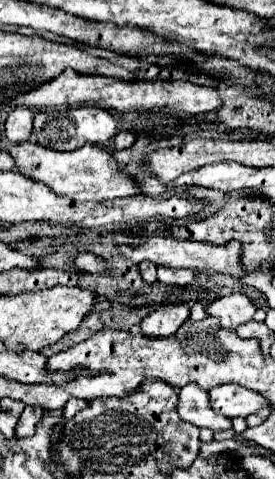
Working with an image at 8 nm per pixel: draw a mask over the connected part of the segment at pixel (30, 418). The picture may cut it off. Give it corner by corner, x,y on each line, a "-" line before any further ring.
26,407
22,411
22,417
18,421
18,427
16,427
16,437
30,437
34,435
34,429
38,425
38,421
42,419
44,411
40,407

